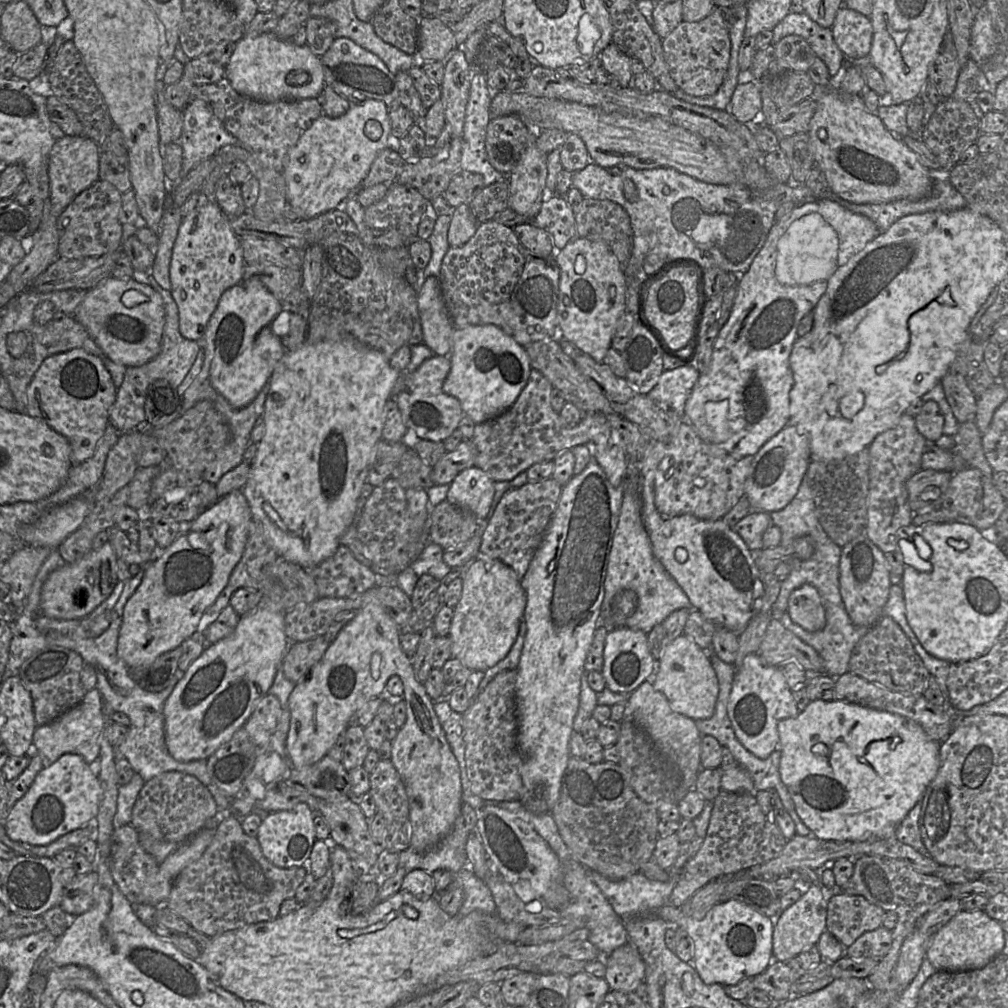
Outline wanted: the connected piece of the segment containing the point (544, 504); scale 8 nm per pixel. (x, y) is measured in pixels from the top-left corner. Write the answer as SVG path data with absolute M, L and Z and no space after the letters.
M552 478L537 482L528 481L521 487L506 491L484 529L480 556L503 562L512 568L521 580L541 544L558 505L561 491L562 486Z

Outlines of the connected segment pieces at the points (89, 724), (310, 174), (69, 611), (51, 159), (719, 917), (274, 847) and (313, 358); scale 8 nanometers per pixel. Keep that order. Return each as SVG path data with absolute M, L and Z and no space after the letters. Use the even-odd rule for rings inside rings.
M95 687L88 691L82 701L54 721L38 726L33 734L32 749L49 766L66 753L78 754L91 764L100 753L100 735L104 732L103 699Z
M381 100L352 102L348 111L337 118L322 113L300 136L284 160L287 202L300 220L309 220L336 209L364 180L378 154L387 148L390 131L388 107ZM368 120L376 120L381 124L379 139L371 140L366 136L365 125Z
M107 541L100 549L91 550L78 561L65 563L48 575L40 594L41 613L58 620L83 618L110 596L118 582L117 555Z
M65 135L56 140L48 156L50 201L55 217L59 217L77 195L99 180L99 158L99 146L85 136Z
M728 900L714 905L702 919L689 917L680 907L671 904L659 908L653 915L683 928L689 934L693 940L693 967L705 984L717 983L726 986L736 985L745 978L753 978L768 967L771 963L773 928L780 914L779 910L776 915L769 918L742 902Z
M298 803L290 810L270 812L262 817L256 838L263 855L279 868L306 866L316 840L314 815L306 803Z
M351 336L340 340L327 340L316 344L303 343L295 351L286 351L275 366L269 379L269 391L266 396L263 419L265 432L258 444L255 458L251 462L250 473L242 492L250 507L252 519L261 528L273 548L288 562L296 563L306 570L313 568L334 555L340 545L340 539L353 521L357 501L362 486L366 482L369 466L373 460L373 450L381 438L384 425L386 402L392 398L392 388L400 374L393 369L389 360L378 350L370 348Z

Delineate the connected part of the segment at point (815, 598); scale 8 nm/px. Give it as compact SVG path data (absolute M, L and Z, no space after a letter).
M803 584L792 591L786 611L791 620L809 632L822 630L826 624L825 609L818 590Z

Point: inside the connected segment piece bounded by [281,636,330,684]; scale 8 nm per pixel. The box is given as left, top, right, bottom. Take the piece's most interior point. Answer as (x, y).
(300, 657)

